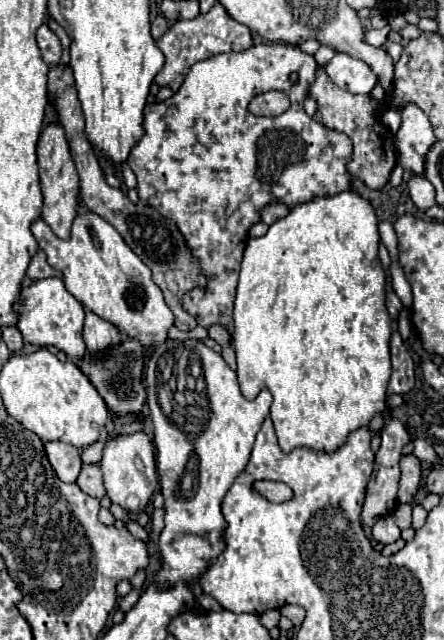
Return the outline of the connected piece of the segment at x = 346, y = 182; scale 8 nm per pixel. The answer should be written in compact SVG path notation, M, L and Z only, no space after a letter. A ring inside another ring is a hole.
M260 44L244 52L218 54L196 62L172 98L148 104L144 110L146 134L132 148L128 164L138 178L136 190L140 200L156 208L164 218L170 218L186 238L186 246L190 246L192 254L200 260L202 274L206 274L206 290L190 290L190 294L182 298L182 306L186 306L186 312L194 314L204 328L222 324L230 334L234 332L232 304L238 270L248 240L246 234L252 224L260 222L258 210L262 210L262 206L278 202L292 208L352 188L352 176L346 168L352 154L350 138L338 130L326 130L326 126L304 112L304 100L310 82L314 82L316 68L314 56L290 44ZM290 72L298 72L300 80L296 84L290 84ZM264 90L282 90L290 94L292 106L274 118L250 114L248 102Z

